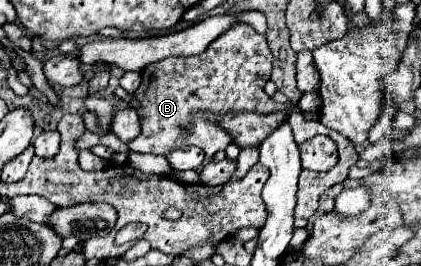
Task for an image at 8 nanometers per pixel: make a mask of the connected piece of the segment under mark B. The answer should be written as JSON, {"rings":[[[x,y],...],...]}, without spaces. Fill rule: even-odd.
{"rings":[[[247,24],[233,26],[225,34],[221,34],[203,54],[199,56],[179,56],[179,58],[165,58],[159,62],[153,62],[141,70],[141,86],[129,94],[133,100],[139,102],[139,116],[141,116],[141,134],[135,138],[129,148],[133,152],[151,152],[151,154],[161,154],[167,156],[169,152],[185,146],[197,146],[205,152],[205,158],[209,160],[215,152],[223,150],[231,138],[229,134],[219,126],[219,120],[223,114],[233,112],[233,114],[243,114],[243,112],[255,112],[255,114],[273,114],[273,112],[291,112],[294,106],[288,101],[285,104],[273,102],[263,86],[271,76],[271,64],[273,56],[267,46],[267,38],[255,32]],[[199,112],[209,112],[209,118],[199,118],[195,114]]]}

